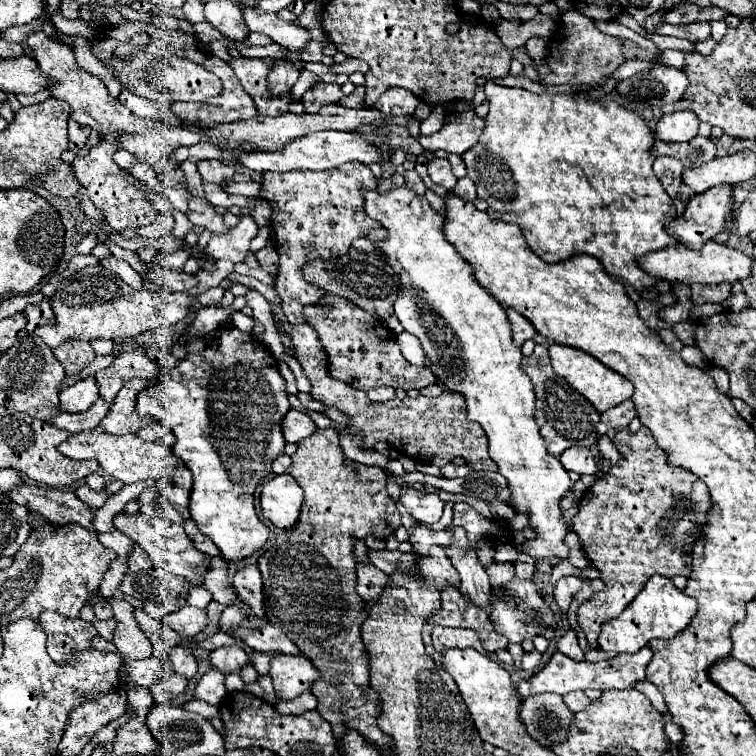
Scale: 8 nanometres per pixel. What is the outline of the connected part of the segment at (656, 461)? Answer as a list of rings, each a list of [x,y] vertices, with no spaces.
[[[642,426],[638,434],[630,434],[626,428],[618,430],[614,436],[614,446],[620,452],[620,460],[606,476],[598,478],[584,492],[584,496],[578,500],[580,512],[572,518],[572,530],[582,540],[588,558],[602,572],[602,580],[606,584],[602,592],[594,592],[576,610],[578,626],[584,632],[590,648],[598,648],[596,638],[600,634],[600,626],[616,618],[638,596],[650,576],[660,574],[672,578],[680,574],[688,578],[692,574],[692,546],[700,536],[706,512],[710,508],[710,494],[704,482],[688,470],[668,466],[664,450],[660,450],[646,426]]]

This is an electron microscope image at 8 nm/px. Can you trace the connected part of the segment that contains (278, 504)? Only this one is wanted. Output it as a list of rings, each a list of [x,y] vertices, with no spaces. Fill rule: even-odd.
[[[288,474],[274,476],[260,494],[262,514],[280,530],[288,530],[296,524],[302,506],[304,492]]]

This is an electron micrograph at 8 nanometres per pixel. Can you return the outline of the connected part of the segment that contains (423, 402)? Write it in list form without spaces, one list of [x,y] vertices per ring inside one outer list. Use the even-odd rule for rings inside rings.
[[[280,322],[280,332],[288,334],[292,350],[296,360],[300,362],[306,378],[312,384],[312,398],[324,402],[326,406],[336,406],[338,410],[344,410],[348,418],[352,418],[352,430],[364,432],[364,446],[372,446],[382,440],[390,448],[394,448],[400,456],[412,458],[414,462],[426,462],[442,468],[444,464],[450,464],[456,456],[464,458],[466,464],[472,470],[488,470],[496,472],[498,466],[488,458],[488,444],[484,430],[466,418],[466,402],[456,392],[446,392],[436,398],[392,398],[388,402],[372,402],[366,398],[366,392],[356,390],[344,382],[336,382],[330,378],[324,362],[324,350],[320,346],[320,340],[316,338],[316,332],[308,324],[288,324]]]

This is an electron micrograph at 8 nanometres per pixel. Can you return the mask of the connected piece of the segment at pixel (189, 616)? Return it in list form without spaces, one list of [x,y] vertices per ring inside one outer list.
[[[182,606],[178,612],[168,614],[166,620],[172,626],[172,630],[184,638],[200,634],[208,622],[206,612],[200,608],[194,608],[194,606]]]

